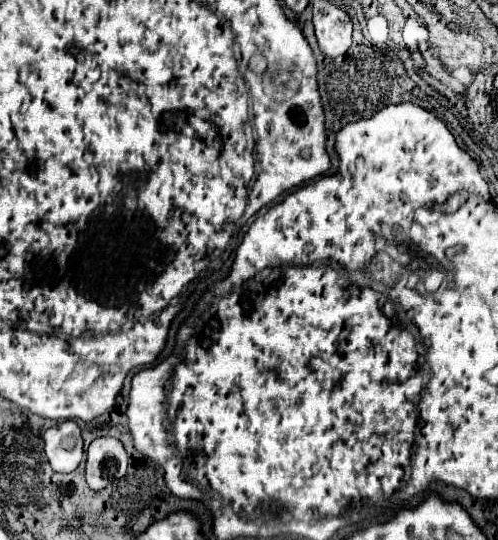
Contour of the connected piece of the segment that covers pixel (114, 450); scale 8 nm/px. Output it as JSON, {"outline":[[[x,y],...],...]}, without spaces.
{"outline":[[[109,436],[93,440],[87,448],[85,460],[85,480],[89,488],[99,492],[123,478],[127,472],[127,462],[129,456],[119,440]]]}

